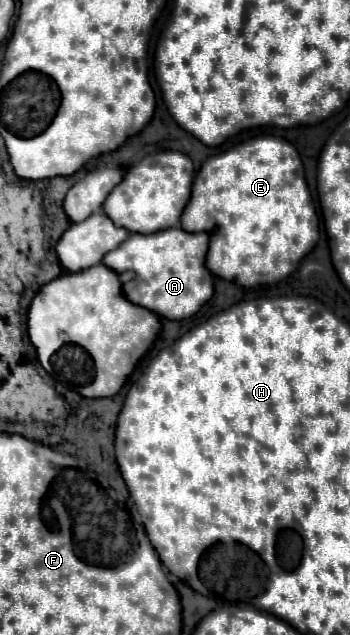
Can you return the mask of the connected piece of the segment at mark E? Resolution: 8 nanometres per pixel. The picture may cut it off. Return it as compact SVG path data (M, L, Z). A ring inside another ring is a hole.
M278 137L250 138L204 161L192 183L192 195L182 213L180 227L184 231L206 231L210 235L206 253L208 271L242 287L272 285L286 279L296 269L296 263L316 245L320 235L300 155L292 153L292 145Z

